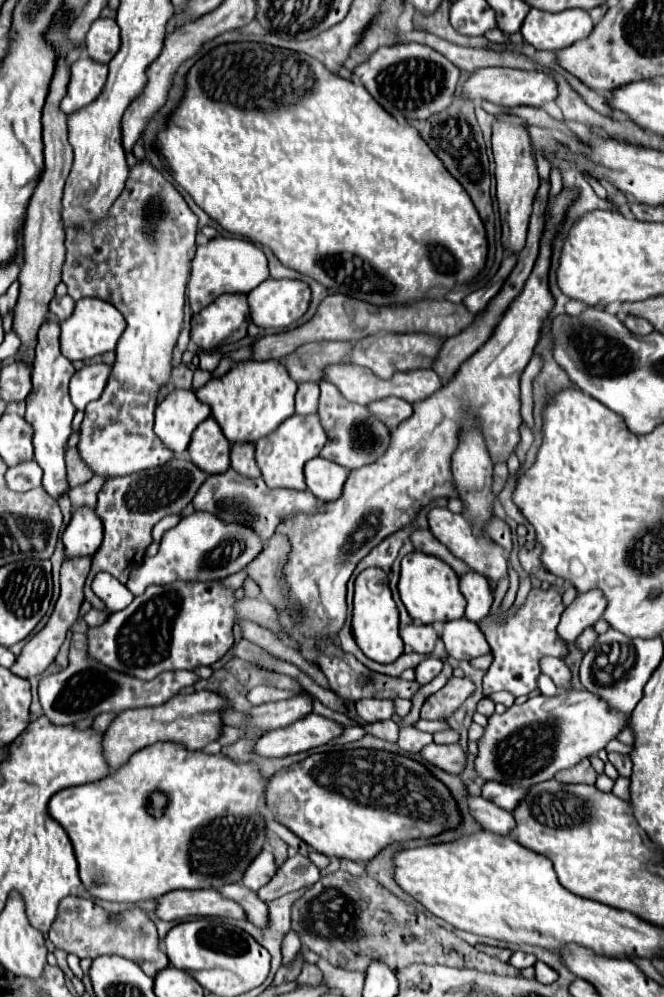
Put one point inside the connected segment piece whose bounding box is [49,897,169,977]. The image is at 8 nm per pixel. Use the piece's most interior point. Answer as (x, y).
(83, 928)

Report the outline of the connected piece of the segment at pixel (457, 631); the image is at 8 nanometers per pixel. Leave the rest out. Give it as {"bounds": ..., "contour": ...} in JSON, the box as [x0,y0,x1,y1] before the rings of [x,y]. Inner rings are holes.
{"bounds":[441,619,491,659],"contour":[[[455,619],[455,621],[447,621],[445,629],[441,633],[441,639],[445,643],[447,653],[453,659],[475,659],[481,655],[491,653],[491,647],[485,639],[485,635],[481,633],[477,623],[471,623],[467,619]]]}

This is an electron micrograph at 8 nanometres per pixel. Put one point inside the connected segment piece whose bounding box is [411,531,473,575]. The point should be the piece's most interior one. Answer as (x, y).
(424, 541)

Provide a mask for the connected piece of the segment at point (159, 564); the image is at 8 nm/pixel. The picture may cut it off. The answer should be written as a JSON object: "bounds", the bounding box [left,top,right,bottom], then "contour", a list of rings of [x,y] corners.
{"bounds":[127,511,265,595],"contour":[[[193,511],[189,517],[183,517],[173,529],[169,529],[159,545],[159,553],[155,557],[147,557],[139,569],[133,569],[129,581],[127,581],[127,589],[133,595],[141,595],[145,591],[147,585],[163,585],[163,583],[171,583],[177,579],[185,579],[185,581],[211,581],[211,579],[225,579],[241,569],[245,569],[265,547],[265,543],[261,541],[261,537],[247,525],[239,525],[239,523],[225,523],[221,521],[217,515],[213,513],[205,513],[205,511]]]}

